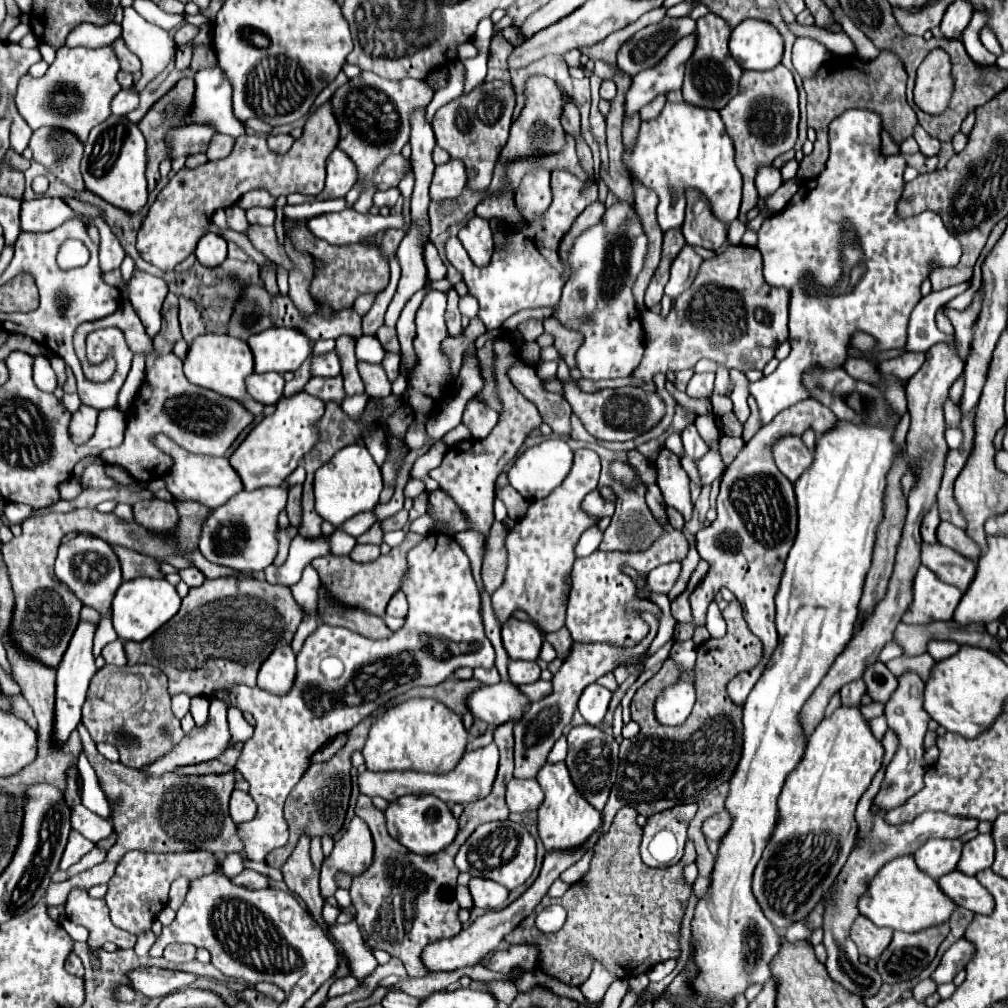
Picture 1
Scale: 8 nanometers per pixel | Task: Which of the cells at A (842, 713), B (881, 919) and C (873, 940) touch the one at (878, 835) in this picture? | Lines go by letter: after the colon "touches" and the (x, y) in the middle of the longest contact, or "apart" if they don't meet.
A: touches (859, 800)
B: touches (875, 875)
C: touches (851, 938)

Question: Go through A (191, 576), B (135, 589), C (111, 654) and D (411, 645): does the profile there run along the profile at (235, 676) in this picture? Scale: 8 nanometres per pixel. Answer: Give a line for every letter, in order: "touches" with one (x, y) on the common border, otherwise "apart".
A: touches (198, 585)
B: touches (158, 629)
C: touches (124, 652)
D: touches (230, 687)

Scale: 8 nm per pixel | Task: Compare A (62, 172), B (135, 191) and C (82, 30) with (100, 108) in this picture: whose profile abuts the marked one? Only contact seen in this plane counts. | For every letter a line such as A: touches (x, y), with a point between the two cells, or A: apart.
A: touches (61, 128)
B: touches (94, 127)
C: touches (77, 46)

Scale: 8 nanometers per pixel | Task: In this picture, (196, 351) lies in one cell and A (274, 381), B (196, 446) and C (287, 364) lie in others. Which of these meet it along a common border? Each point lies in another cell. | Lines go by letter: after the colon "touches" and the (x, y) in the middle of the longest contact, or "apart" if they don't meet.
A: touches (245, 383)
B: touches (206, 387)
C: touches (252, 355)

